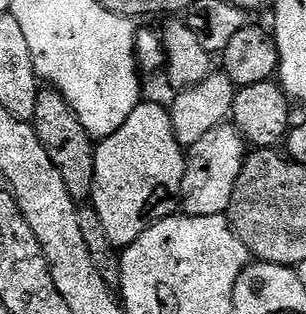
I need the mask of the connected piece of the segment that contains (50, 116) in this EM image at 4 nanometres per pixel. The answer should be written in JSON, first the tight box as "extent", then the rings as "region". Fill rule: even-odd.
{"extent":[33,86,96,202],"region":[[[50,86],[44,87],[39,93],[33,127],[41,146],[45,146],[45,154],[49,154],[53,166],[57,166],[61,172],[61,178],[65,178],[69,194],[76,202],[86,201],[93,186],[96,145],[60,92]]]}

